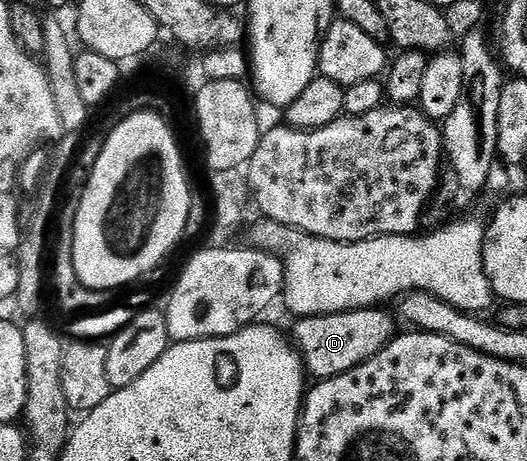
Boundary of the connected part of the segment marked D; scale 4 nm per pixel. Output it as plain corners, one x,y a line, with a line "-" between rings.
377,306
297,319
290,336
300,357
304,359
307,375
316,382
329,380
338,374
346,374
346,370
354,370
362,366
362,362
374,358
374,354
382,351
398,335
397,317
391,311
384,311
388,310

